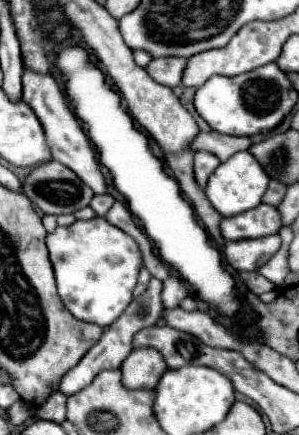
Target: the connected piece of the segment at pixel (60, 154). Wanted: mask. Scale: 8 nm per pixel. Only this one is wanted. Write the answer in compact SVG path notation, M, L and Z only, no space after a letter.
M24 68L22 86L24 86L24 90L22 90L24 102L30 104L30 108L34 110L34 114L42 122L42 128L44 128L52 158L56 162L68 166L72 172L76 172L78 178L94 190L94 194L106 194L106 180L104 180L104 176L102 176L102 172L98 168L96 154L94 154L94 150L90 146L90 140L82 132L76 116L68 110L66 98L62 94L62 90L58 88L56 80L50 74L36 74L36 72L30 72L30 70Z

